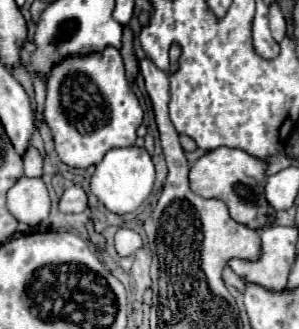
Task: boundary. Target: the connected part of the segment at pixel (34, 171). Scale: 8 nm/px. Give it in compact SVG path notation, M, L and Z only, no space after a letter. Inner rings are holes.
M29 146L29 150L25 150L25 154L23 154L25 176L29 176L29 178L41 176L41 168L43 168L43 158L41 158L39 150L35 146Z

